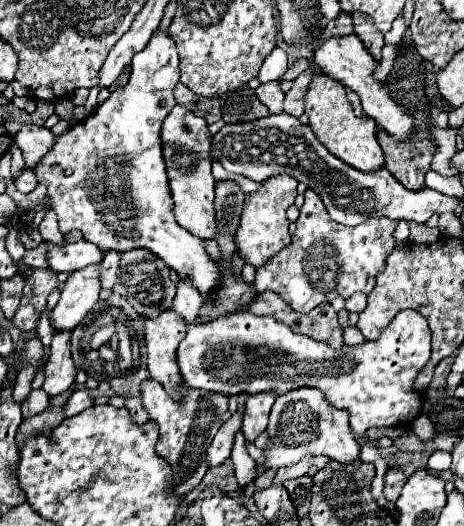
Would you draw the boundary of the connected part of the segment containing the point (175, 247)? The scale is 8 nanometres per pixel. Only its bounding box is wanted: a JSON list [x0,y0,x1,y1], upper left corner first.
[34,27,218,295]

